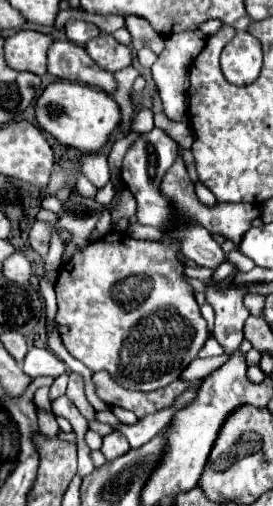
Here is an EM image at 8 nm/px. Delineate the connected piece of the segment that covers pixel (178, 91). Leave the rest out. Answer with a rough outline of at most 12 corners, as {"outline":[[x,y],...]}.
{"outline":[[204,32],[168,36],[152,66],[164,112],[188,118],[188,70]]}

